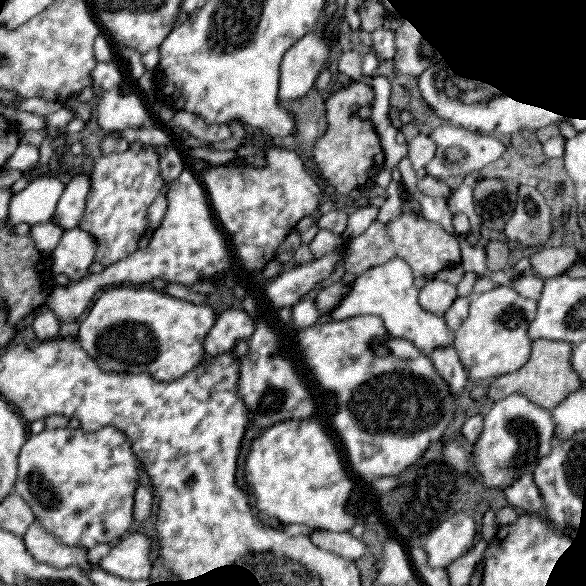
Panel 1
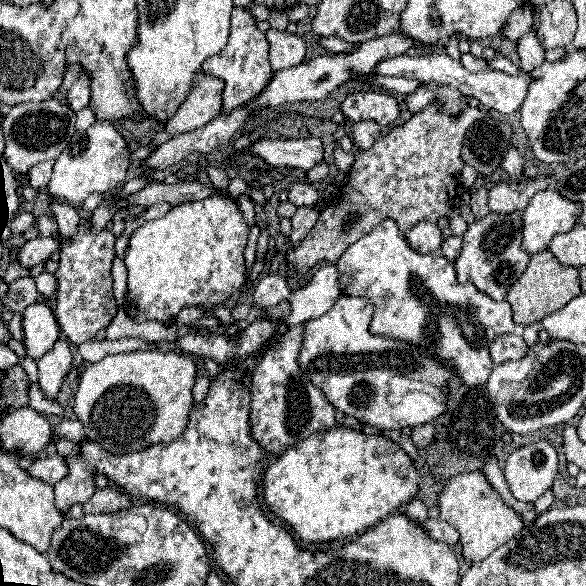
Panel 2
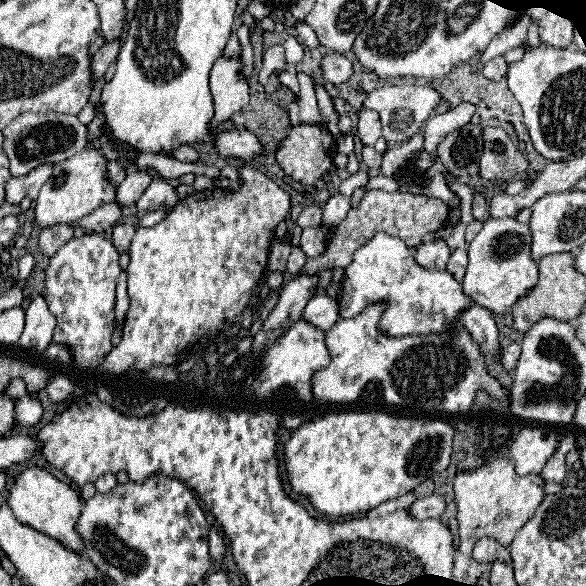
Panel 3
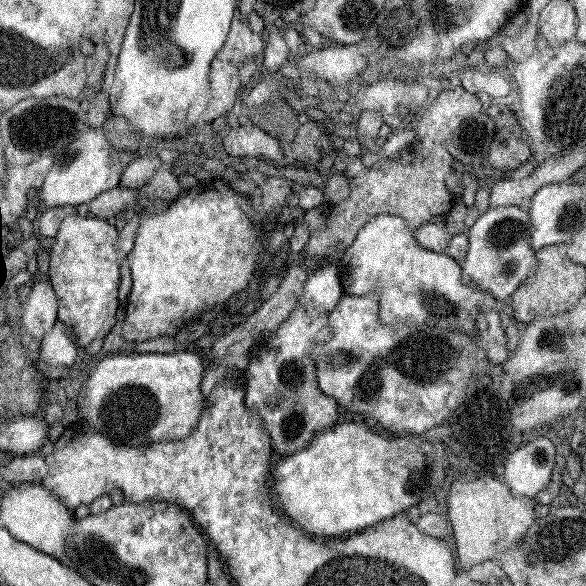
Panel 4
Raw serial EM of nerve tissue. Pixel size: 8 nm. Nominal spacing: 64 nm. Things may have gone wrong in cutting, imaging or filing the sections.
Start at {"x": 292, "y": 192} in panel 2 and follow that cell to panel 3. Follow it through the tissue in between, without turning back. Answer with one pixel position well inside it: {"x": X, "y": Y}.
{"x": 311, "y": 217}

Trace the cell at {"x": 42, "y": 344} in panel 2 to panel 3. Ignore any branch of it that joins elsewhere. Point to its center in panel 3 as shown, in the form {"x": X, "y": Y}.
{"x": 40, "y": 328}

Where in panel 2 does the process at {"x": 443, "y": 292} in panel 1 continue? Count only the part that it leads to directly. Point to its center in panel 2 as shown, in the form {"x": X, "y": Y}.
{"x": 425, "y": 238}

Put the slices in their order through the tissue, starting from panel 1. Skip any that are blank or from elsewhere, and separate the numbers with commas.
1, 3, 4, 2

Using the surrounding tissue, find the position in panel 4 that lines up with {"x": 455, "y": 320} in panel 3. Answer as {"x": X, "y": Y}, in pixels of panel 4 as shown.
{"x": 458, "y": 305}

